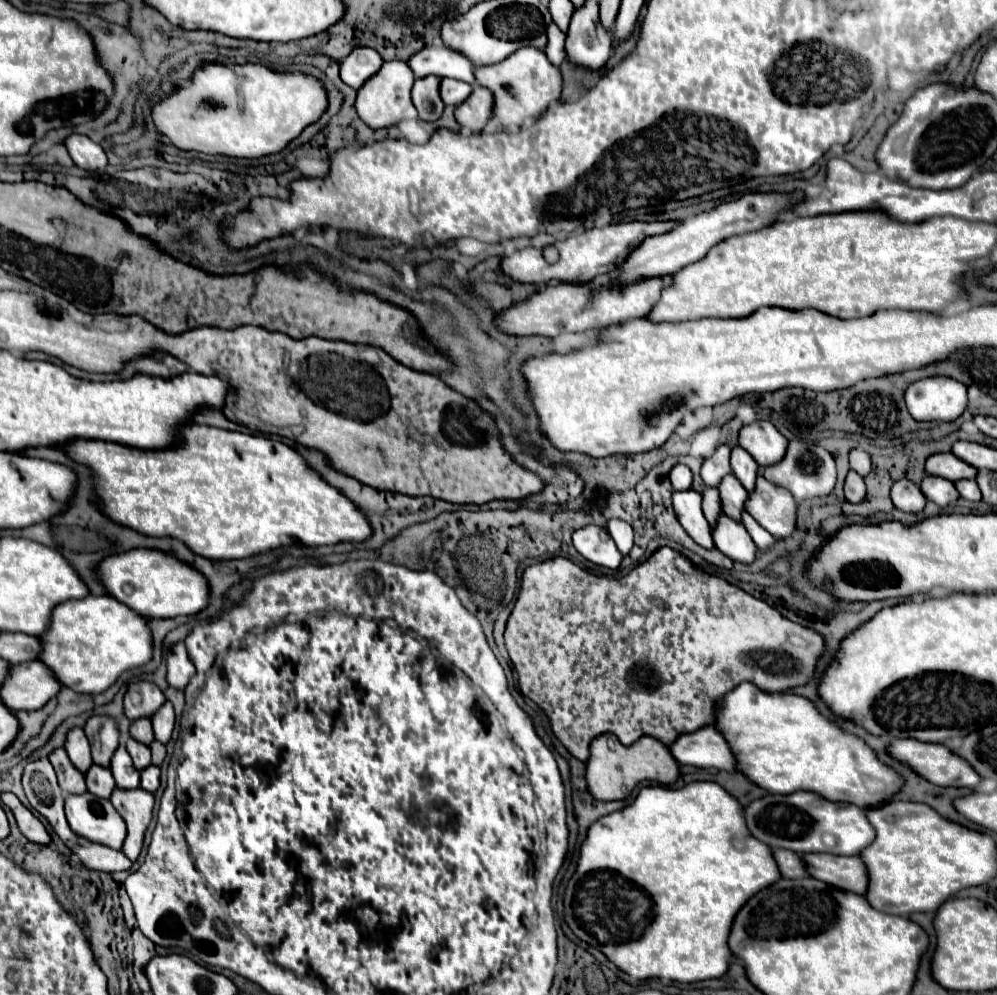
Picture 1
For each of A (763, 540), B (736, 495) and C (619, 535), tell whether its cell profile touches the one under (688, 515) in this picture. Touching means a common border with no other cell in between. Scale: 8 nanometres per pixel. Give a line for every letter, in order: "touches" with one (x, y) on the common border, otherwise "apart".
A: apart
B: apart
C: apart

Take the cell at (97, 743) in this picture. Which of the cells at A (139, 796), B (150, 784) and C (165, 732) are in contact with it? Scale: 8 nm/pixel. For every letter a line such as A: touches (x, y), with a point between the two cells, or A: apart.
A: apart
B: apart
C: apart

